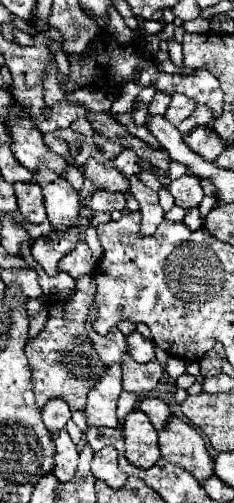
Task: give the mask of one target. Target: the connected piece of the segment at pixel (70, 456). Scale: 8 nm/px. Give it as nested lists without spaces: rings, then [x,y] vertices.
[[[61,431],[61,435],[51,435],[55,443],[55,469],[53,473],[61,483],[69,483],[73,475],[77,473],[77,463],[79,463],[79,451],[77,445],[69,439],[67,431]]]

